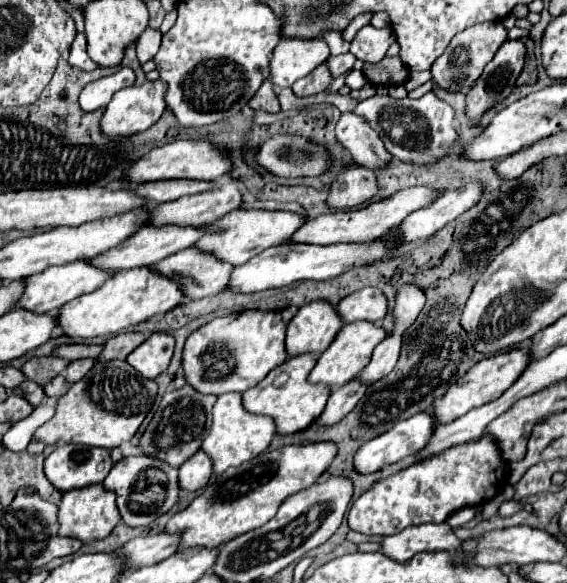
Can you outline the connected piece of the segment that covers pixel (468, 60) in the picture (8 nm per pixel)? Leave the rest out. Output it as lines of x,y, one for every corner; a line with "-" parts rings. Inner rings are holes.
491,21
491,23
479,23
473,25
461,33
457,33
445,53
433,63
431,67
431,79
445,91
449,93
467,93
473,85
475,79
481,77
485,65
495,57
497,49
507,41
507,31
501,21
-
455,77
465,77
465,79
455,79

